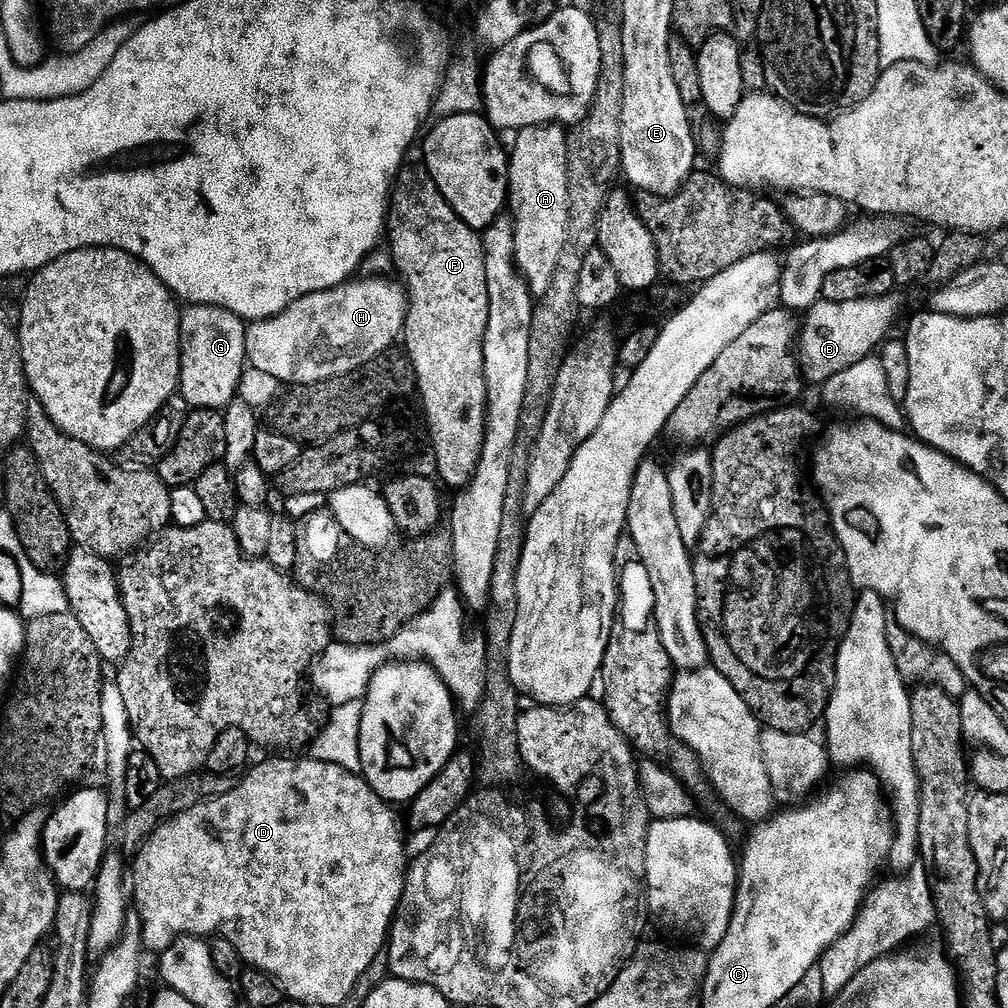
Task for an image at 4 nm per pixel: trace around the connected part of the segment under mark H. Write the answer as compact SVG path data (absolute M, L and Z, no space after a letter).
M362 277L330 290L304 295L269 319L251 321L245 334L249 367L271 375L286 386L315 384L348 375L397 345L409 312L407 287L388 278Z

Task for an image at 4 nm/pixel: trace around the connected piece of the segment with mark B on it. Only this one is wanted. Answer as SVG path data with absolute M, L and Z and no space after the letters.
M892 294L870 296L863 300L842 303L821 298L805 311L800 338L806 341L805 345L808 346L808 370L805 371L808 375L803 381L809 385L824 385L826 381L852 368L867 356L873 355L885 343L889 335L887 332L892 328L892 315L900 308L894 297Z

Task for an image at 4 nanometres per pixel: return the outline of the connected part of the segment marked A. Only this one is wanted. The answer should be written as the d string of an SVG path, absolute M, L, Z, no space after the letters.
M547 123L540 125L532 125L529 128L523 128L518 132L520 141L516 144L516 156L511 157L508 165L508 182L510 185L510 200L514 205L517 204L516 210L514 209L514 217L516 221L516 258L523 261L524 269L527 269L527 278L529 279L529 286L537 297L546 294L546 288L551 283L551 278L554 275L554 269L557 267L558 257L561 253L561 247L564 244L564 220L568 220L568 198L569 187L567 186L567 136L566 128L561 123Z

